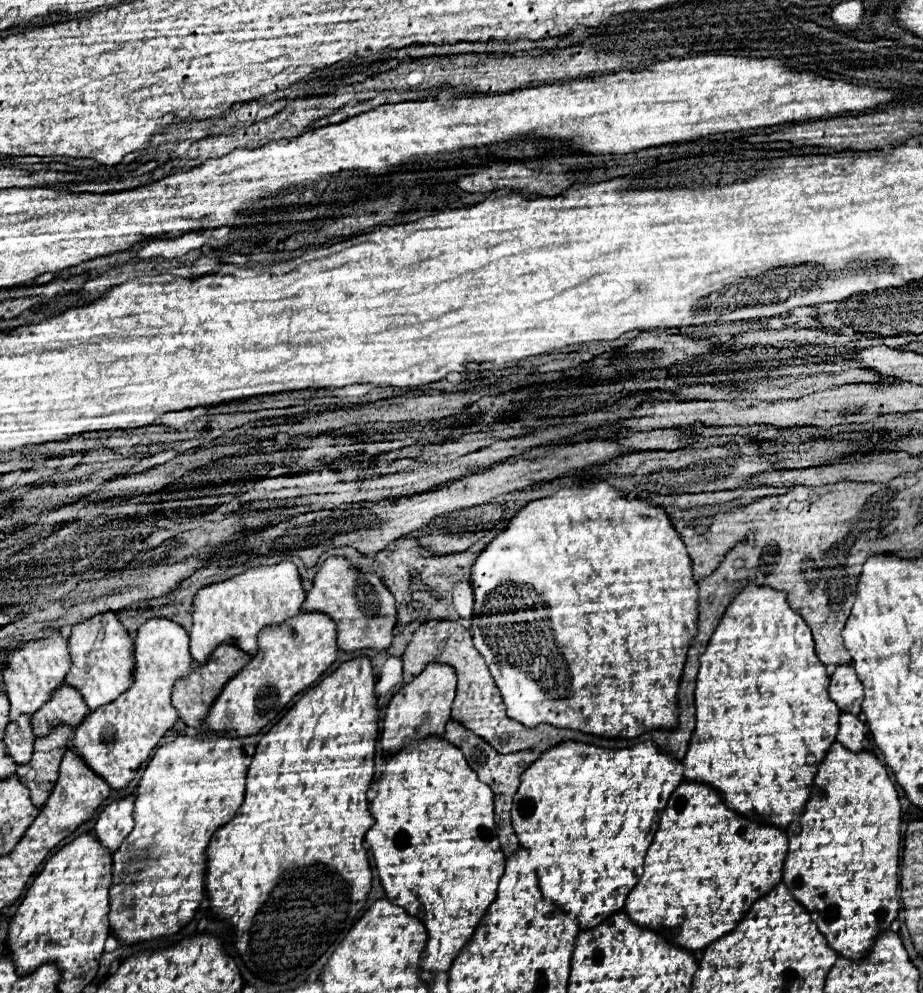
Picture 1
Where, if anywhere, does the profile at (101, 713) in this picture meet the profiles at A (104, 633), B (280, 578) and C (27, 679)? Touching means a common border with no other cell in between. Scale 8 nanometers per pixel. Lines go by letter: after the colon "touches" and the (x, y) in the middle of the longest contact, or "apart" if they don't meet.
A: touches (131, 676)
B: touches (189, 647)
C: apart

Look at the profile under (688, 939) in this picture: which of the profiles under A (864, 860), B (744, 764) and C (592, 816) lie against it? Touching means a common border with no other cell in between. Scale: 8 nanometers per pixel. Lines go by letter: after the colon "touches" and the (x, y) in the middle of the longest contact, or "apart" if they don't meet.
A: touches (786, 854)
B: touches (731, 807)
C: touches (650, 844)

